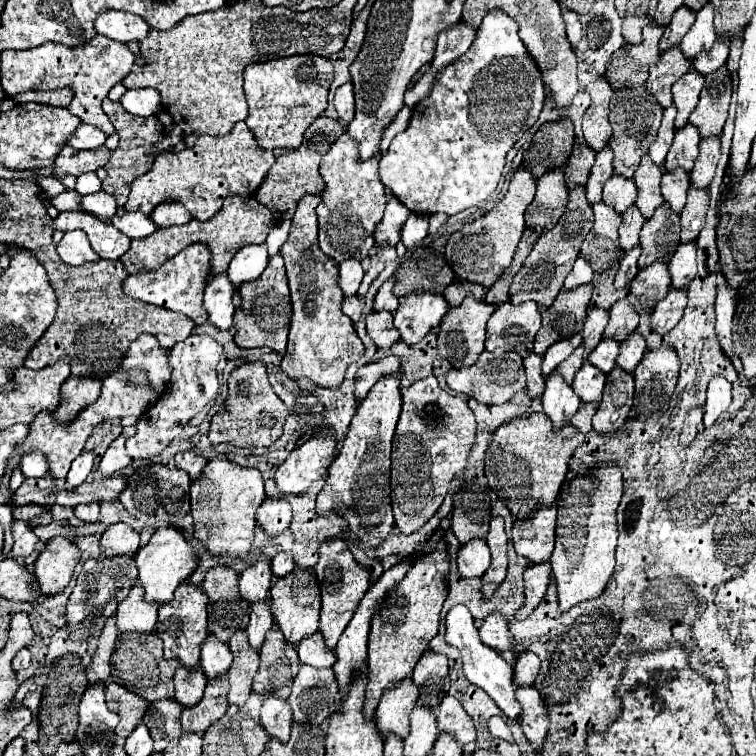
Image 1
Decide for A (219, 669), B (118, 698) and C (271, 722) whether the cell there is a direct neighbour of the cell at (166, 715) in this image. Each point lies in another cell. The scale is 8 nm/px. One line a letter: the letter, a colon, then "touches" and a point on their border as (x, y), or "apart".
A: apart
B: touches (145, 712)
C: apart

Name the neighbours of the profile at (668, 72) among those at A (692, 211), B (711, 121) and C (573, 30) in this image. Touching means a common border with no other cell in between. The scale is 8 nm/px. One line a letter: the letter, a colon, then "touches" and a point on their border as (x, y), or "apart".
A: apart
B: apart
C: apart

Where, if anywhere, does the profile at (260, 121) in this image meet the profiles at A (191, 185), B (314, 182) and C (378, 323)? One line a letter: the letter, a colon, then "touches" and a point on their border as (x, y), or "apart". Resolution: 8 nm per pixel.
A: touches (255, 138)
B: touches (302, 137)
C: apart

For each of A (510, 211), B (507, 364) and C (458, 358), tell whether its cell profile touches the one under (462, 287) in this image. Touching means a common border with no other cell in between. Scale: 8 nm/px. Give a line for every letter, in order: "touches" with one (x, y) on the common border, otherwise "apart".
A: touches (471, 282)
B: apart
C: touches (463, 300)

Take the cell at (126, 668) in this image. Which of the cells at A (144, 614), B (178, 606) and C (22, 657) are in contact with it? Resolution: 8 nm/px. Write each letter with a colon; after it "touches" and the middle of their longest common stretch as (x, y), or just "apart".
A: touches (137, 631)
B: touches (162, 649)
C: apart

